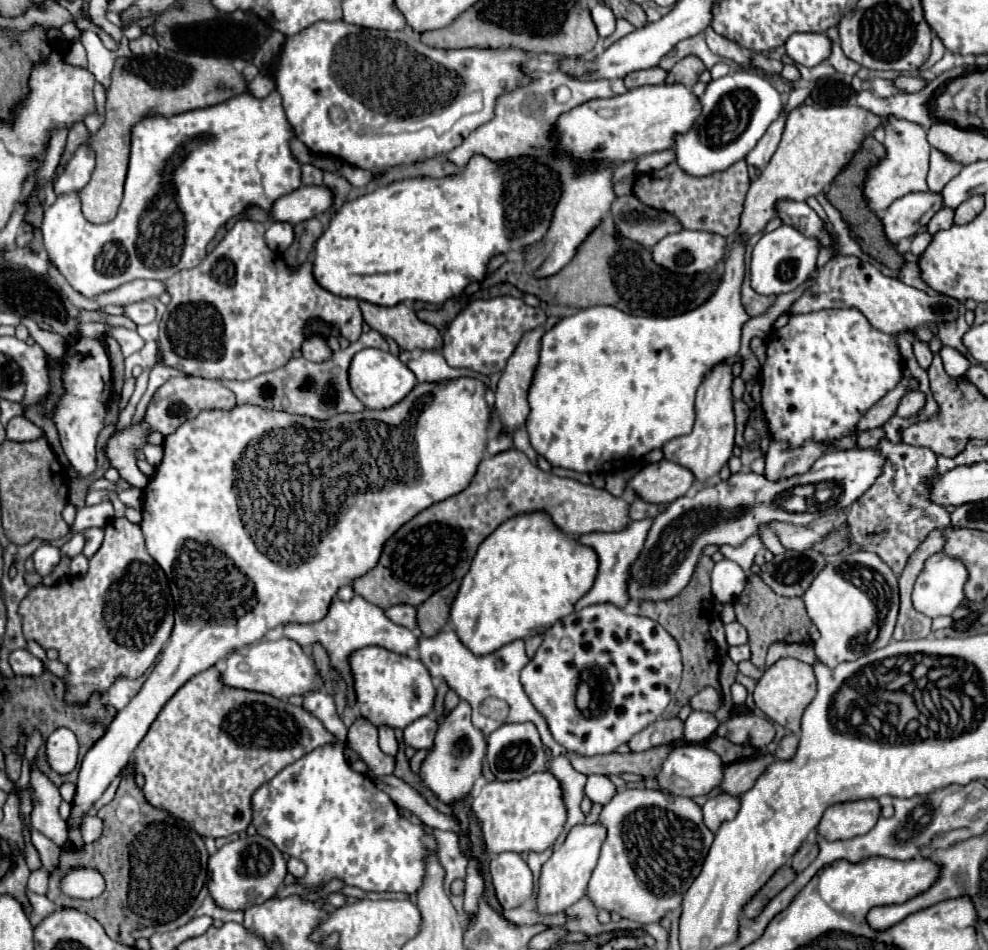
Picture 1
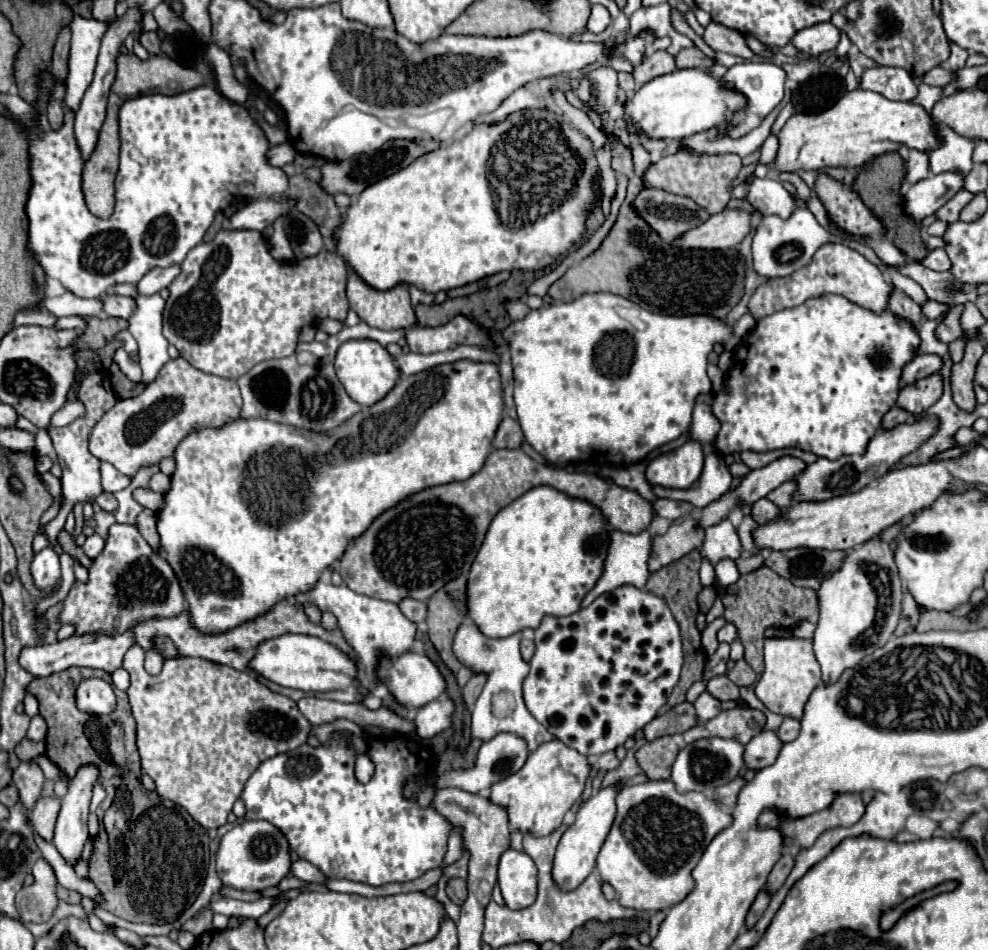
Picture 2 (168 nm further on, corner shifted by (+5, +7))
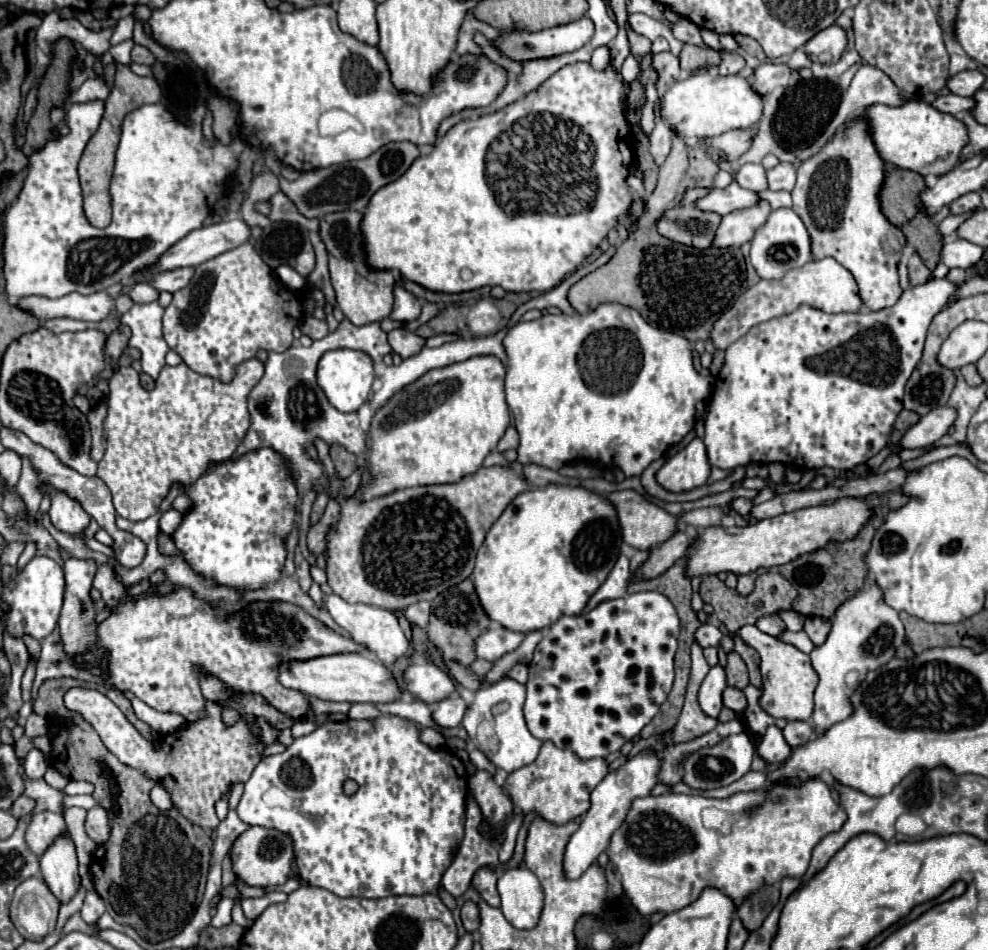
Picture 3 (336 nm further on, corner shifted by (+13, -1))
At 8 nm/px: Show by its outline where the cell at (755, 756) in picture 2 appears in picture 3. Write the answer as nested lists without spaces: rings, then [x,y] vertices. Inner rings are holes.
[[[770,726],[766,734],[756,744],[756,754],[766,764],[780,764],[790,756],[790,746],[784,742],[782,730],[776,726]]]

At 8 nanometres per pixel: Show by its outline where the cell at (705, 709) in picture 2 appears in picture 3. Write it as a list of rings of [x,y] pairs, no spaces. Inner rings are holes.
[[[722,666],[710,668],[708,676],[704,678],[700,692],[698,692],[698,702],[700,708],[706,716],[716,718],[720,708],[722,708],[722,690],[726,688],[726,674]]]

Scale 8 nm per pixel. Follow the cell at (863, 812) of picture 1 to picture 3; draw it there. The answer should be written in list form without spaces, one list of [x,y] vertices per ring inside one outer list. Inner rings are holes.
[[[820,778],[800,786],[778,784],[770,792],[740,792],[726,800],[664,792],[660,796],[632,800],[626,820],[610,838],[608,860],[620,874],[626,898],[642,916],[650,916],[654,912],[676,912],[692,904],[706,886],[722,890],[740,904],[748,894],[756,892],[764,884],[774,884],[784,876],[800,878],[808,868],[812,848],[826,834],[838,832],[844,822],[844,808],[832,798],[830,788]]]

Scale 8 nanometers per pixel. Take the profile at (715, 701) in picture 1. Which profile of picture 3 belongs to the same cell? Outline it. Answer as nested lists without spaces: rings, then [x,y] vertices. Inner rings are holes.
[[[726,688],[722,694],[722,702],[726,708],[730,708],[734,712],[742,712],[746,708],[746,698],[744,698],[742,690],[736,690],[736,688]]]

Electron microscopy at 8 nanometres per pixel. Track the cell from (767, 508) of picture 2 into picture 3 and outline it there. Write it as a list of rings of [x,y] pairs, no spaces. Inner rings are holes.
[[[734,498],[734,500],[730,502],[730,508],[736,510],[740,516],[748,516],[748,514],[752,512],[752,502],[746,500],[746,498]]]

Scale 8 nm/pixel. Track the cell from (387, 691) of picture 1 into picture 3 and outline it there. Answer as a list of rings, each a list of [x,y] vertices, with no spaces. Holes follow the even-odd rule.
[[[432,662],[410,664],[404,670],[406,692],[424,704],[440,702],[454,692],[452,678]]]

